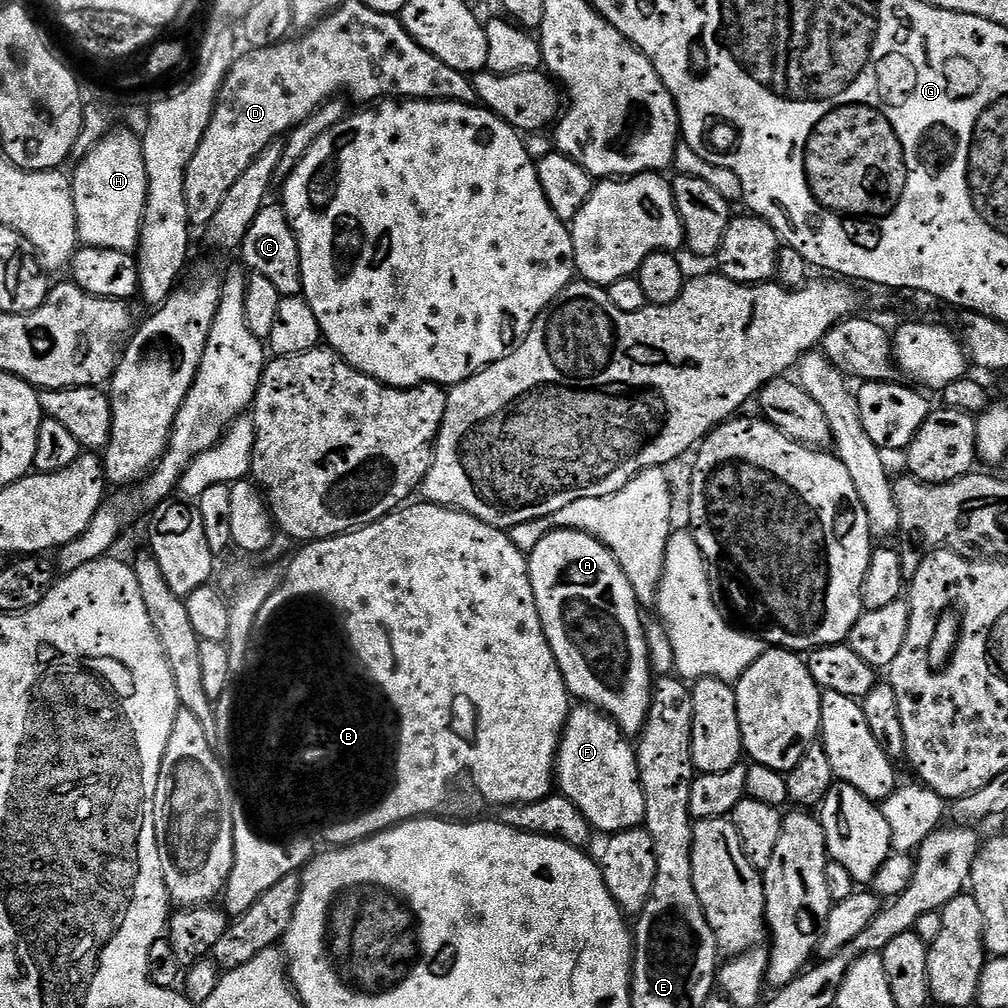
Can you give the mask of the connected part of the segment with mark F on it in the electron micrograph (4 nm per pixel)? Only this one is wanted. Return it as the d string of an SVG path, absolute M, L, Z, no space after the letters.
M576 706L568 713L564 733L560 735L560 748L556 751L555 783L559 795L570 798L578 810L592 823L597 833L611 834L627 828L638 828L643 825L646 798L640 785L640 767L636 761L636 748L633 741L625 736L612 719L597 708Z

